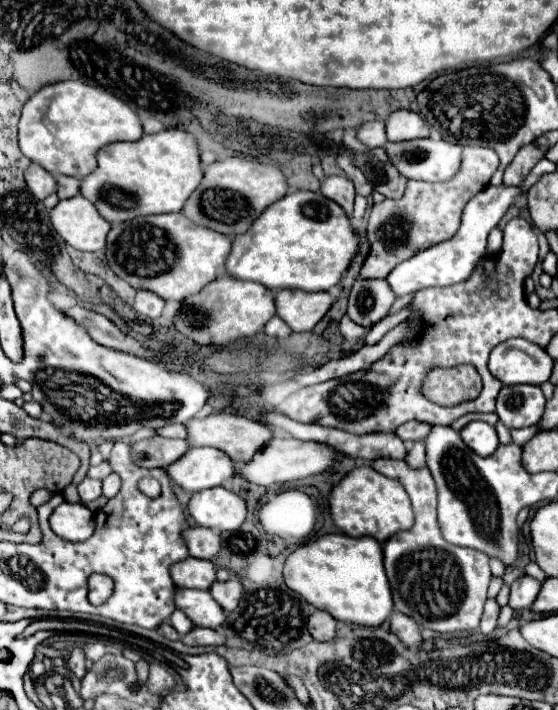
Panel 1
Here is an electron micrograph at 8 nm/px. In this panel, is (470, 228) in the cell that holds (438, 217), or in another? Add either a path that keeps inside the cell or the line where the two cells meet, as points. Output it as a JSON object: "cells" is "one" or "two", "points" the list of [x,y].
{"cells":"two","points":[[419,252],[453,238],[458,228],[460,228],[466,204],[478,192],[484,191]]}

